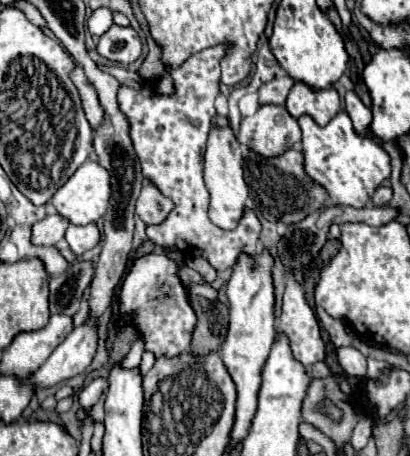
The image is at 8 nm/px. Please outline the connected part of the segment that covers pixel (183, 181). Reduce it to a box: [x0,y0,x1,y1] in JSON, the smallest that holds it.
[118,47,260,271]

